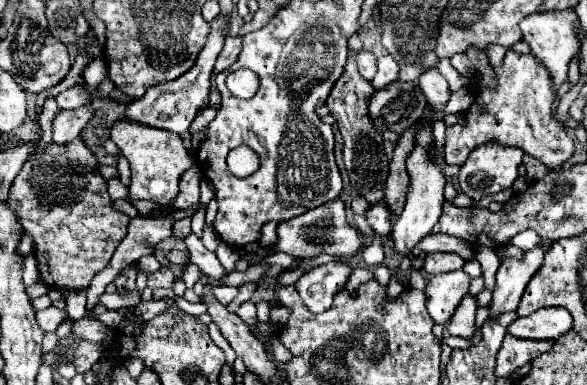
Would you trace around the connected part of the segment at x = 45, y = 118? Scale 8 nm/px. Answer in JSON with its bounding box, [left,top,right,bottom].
[38,98,59,149]

